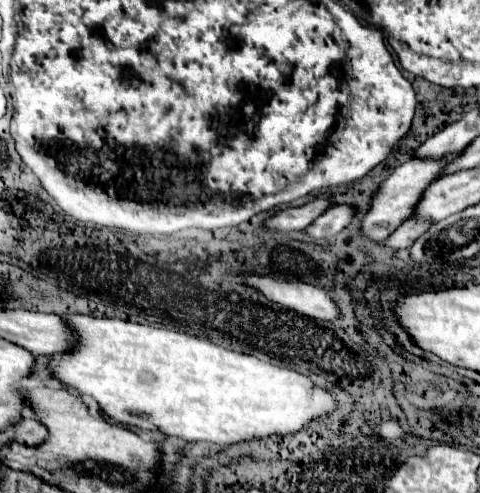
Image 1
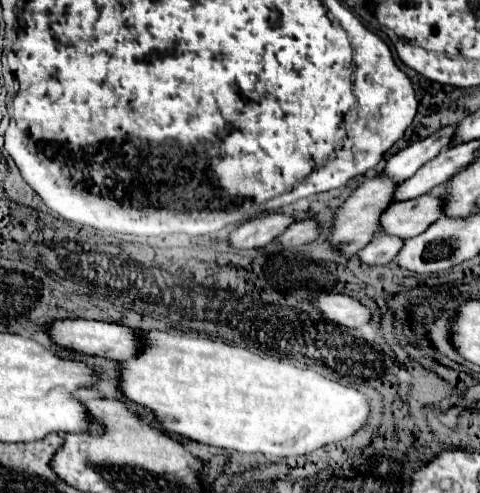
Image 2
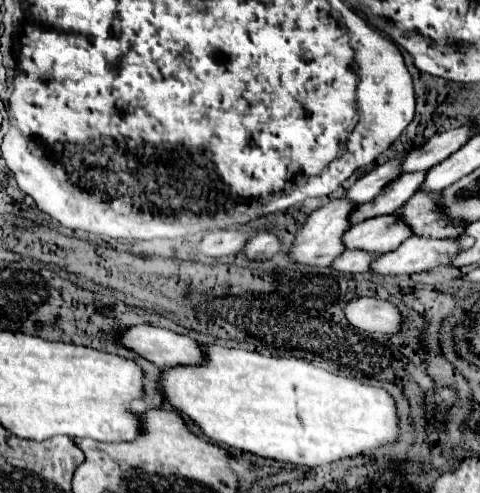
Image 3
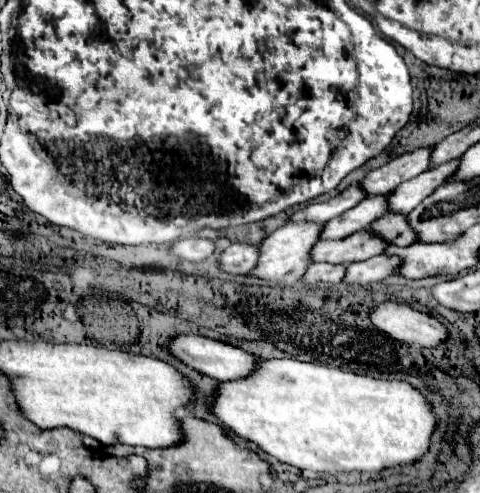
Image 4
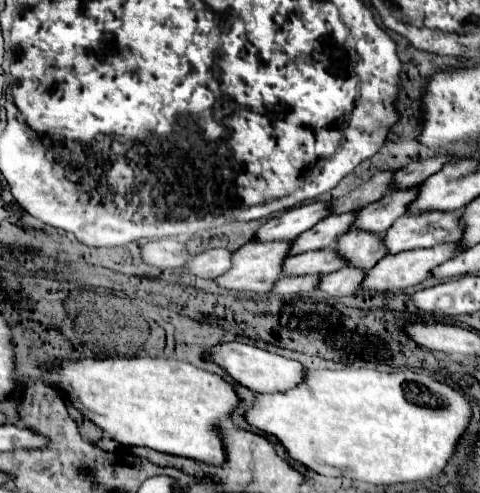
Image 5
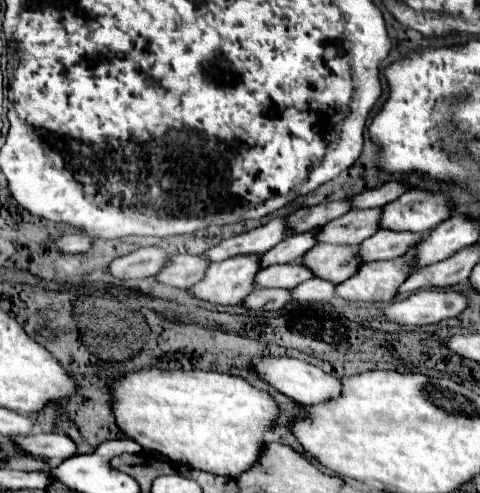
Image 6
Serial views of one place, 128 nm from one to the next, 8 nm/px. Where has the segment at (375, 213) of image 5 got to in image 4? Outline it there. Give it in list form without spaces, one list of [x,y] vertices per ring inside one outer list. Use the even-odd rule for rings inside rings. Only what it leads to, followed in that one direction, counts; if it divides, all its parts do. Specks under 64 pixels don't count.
[[[460,158],[450,160],[448,164],[440,164],[432,170],[422,172],[416,178],[400,184],[388,198],[390,212],[402,212],[402,214],[412,212],[426,196],[430,196],[440,184],[444,184],[450,176],[454,176],[458,164],[460,164]]]

